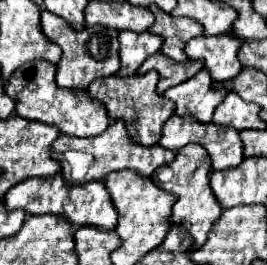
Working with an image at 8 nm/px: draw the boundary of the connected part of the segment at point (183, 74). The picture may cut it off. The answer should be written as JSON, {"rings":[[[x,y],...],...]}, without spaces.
{"rings":[[[154,54],[140,66],[138,74],[146,74],[150,70],[158,70],[160,72],[158,94],[164,94],[168,88],[192,78],[200,68],[202,68],[200,60],[188,60],[188,62],[180,62],[178,64],[178,62],[172,62],[172,58],[164,56],[164,54]]]}

